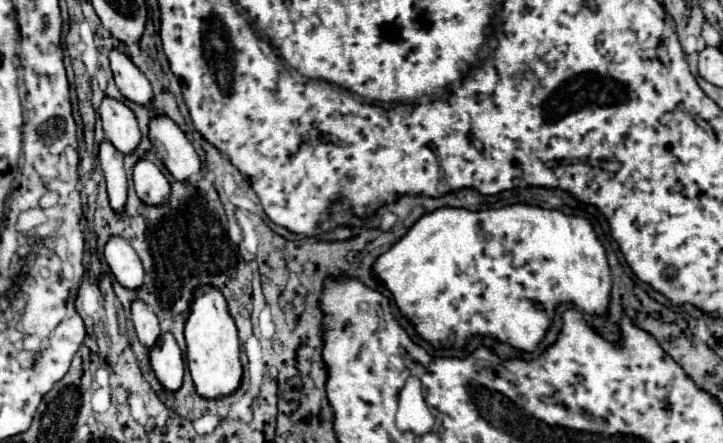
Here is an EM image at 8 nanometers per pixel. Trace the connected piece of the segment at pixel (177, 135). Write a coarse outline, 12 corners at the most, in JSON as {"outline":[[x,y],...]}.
{"outline":[[168,117],[150,121],[150,141],[176,181],[200,173],[200,159]]}

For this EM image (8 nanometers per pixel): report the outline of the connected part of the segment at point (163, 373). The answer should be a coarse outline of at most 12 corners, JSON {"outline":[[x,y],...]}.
{"outline":[[170,333],[150,351],[152,369],[166,391],[184,377],[182,351]]}

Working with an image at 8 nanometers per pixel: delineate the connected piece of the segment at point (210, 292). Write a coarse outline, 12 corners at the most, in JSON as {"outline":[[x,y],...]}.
{"outline":[[194,291],[186,321],[196,391],[222,399],[240,387],[234,319],[222,293]]}

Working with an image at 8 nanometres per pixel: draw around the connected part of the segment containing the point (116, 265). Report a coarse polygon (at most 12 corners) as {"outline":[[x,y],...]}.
{"outline":[[112,237],[104,257],[116,281],[138,291],[144,281],[140,257],[128,241]]}

